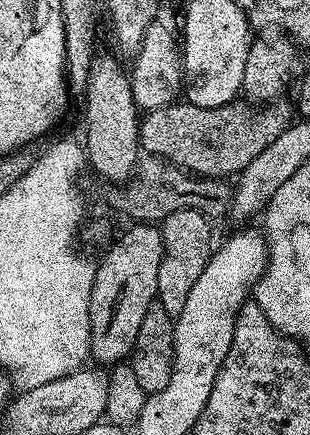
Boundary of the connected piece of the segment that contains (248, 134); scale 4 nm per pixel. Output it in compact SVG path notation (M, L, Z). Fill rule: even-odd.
M187 102L167 104L158 110L143 113L140 118L140 146L149 156L161 156L189 174L235 177L290 123L288 108L281 102L263 106L233 102L217 108L203 108Z

